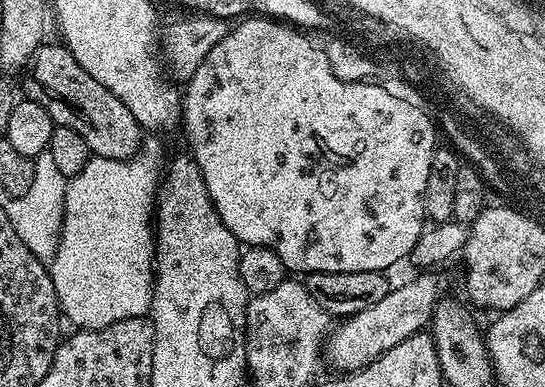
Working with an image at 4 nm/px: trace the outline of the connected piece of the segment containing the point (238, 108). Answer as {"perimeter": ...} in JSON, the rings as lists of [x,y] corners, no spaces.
{"perimeter":[[[246,17],[235,22],[221,43],[212,45],[212,53],[204,57],[200,69],[196,69],[196,73],[185,80],[180,131],[186,134],[186,143],[190,146],[189,154],[200,169],[201,179],[208,189],[220,221],[238,238],[239,244],[272,249],[276,257],[284,261],[287,272],[302,271],[303,276],[312,273],[389,272],[393,263],[400,262],[406,254],[407,258],[414,251],[416,241],[422,235],[427,222],[424,189],[428,185],[435,153],[434,135],[430,132],[430,128],[435,128],[435,120],[429,115],[430,120],[416,104],[409,103],[406,99],[390,99],[390,87],[381,82],[341,80],[330,68],[329,54],[318,47],[310,51],[314,43],[301,33],[306,34],[283,22],[275,22],[270,17]]]}

